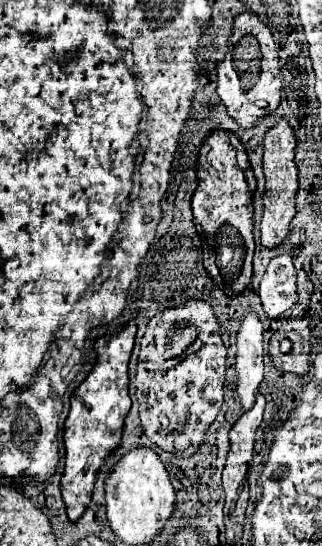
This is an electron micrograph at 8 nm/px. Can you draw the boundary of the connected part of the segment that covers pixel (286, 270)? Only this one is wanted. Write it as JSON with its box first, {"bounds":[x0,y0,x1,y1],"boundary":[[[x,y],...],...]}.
{"bounds":[259,255,297,319],"boundary":[[[279,255],[269,263],[259,287],[259,297],[269,319],[277,319],[297,303],[295,267],[289,255]]]}

